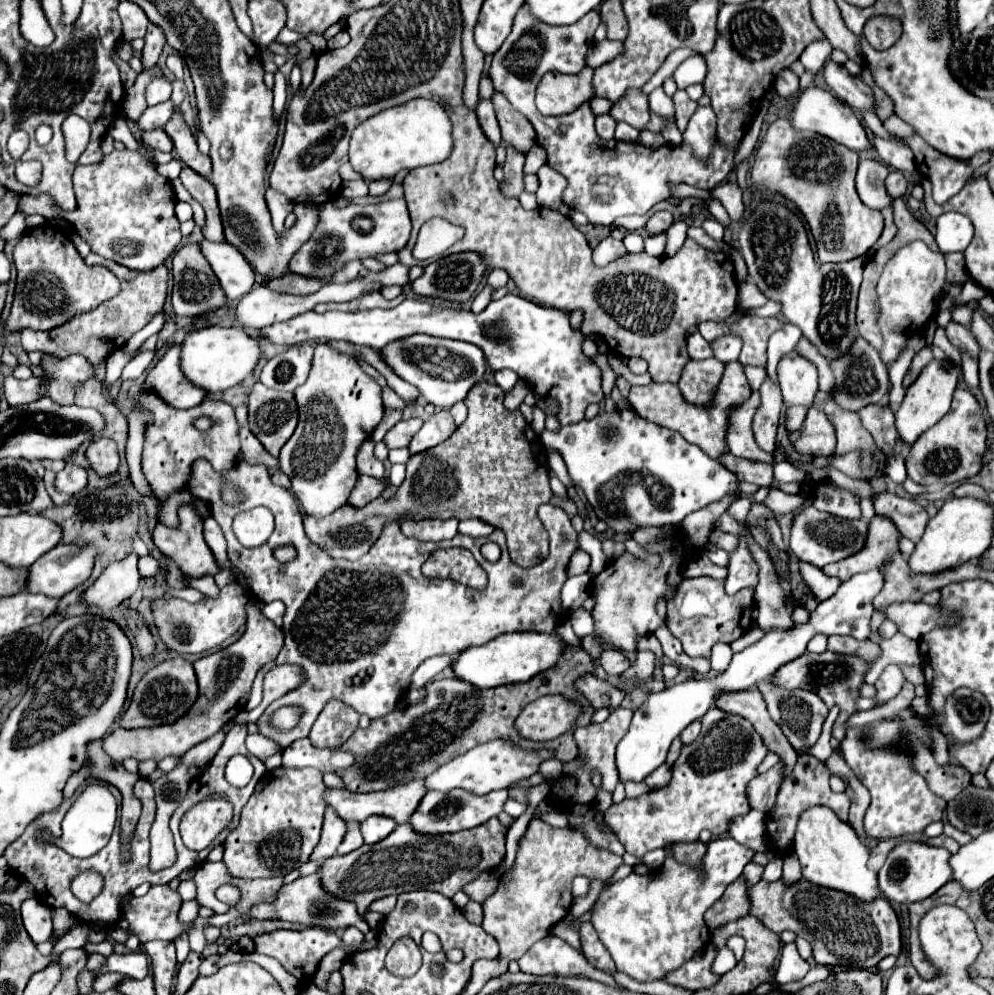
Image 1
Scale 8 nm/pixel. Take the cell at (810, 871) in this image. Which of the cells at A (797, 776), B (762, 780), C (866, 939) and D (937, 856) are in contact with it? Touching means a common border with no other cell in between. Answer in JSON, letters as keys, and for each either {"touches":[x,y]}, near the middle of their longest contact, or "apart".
{"A":{"touches":[812,806]},"B":"apart","C":{"touches":[840,891]},"D":{"touches":[877,884]}}

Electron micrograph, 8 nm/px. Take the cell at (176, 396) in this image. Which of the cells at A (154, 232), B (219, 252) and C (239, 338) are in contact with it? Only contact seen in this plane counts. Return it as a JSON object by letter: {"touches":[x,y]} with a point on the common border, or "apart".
{"A":"apart","B":"apart","C":{"touches":[186,376]}}

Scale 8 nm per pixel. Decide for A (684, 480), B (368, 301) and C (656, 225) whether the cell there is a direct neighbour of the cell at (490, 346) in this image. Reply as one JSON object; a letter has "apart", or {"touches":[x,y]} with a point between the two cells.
{"A":{"touches":[574,422]},"B":{"touches":[359,310]},"C":"apart"}

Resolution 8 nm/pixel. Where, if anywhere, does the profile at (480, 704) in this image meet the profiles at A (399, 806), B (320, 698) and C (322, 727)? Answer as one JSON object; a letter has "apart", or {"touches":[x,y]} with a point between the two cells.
{"A":{"touches":[383,789]},"B":{"touches":[386,714]},"C":{"touches":[350,736]}}

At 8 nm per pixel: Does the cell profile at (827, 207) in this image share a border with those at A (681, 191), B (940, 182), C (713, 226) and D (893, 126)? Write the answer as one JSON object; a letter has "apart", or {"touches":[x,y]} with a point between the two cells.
{"A":"apart","B":"apart","C":"apart","D":"apart"}

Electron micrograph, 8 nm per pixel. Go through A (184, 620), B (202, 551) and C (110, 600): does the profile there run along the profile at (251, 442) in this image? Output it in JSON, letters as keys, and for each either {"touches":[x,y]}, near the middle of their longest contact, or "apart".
{"A":"apart","B":"apart","C":"apart"}

